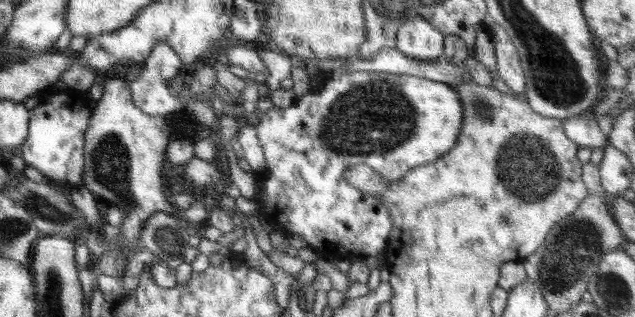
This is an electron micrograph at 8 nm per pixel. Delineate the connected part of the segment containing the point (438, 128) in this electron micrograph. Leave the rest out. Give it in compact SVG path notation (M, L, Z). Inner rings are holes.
M336 70L326 76L323 82L323 88L316 94L306 93L300 99L297 99L289 108L270 108L266 112L260 114L260 120L257 125L254 125L260 146L264 152L266 159L266 171L258 176L258 187L263 191L264 197L260 197L257 202L260 204L260 215L268 221L270 226L273 226L274 230L280 230L282 233L298 234L304 238L304 241L316 251L320 257L326 258L326 260L349 260L358 261L362 256L375 256L385 250L388 243L388 237L392 230L393 224L390 213L381 202L375 202L375 198L369 194L364 193L359 188L356 188L353 184L350 184L344 176L344 171L347 168L352 168L357 164L367 164L372 170L375 170L383 180L387 182L394 182L405 177L407 172L410 172L413 168L434 162L436 159L446 154L456 144L459 132L462 126L462 104L458 100L459 94L455 91L452 85L445 82L436 82L435 80L428 80L416 75L401 75L400 73L387 73L387 72L346 72L342 70ZM326 148L330 148L336 158L348 158L349 164L326 164Z

